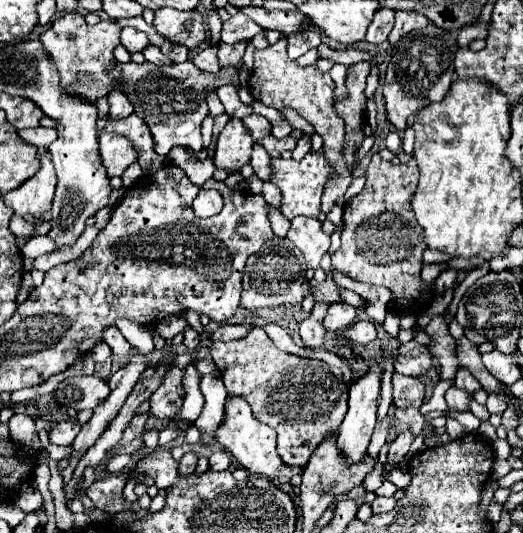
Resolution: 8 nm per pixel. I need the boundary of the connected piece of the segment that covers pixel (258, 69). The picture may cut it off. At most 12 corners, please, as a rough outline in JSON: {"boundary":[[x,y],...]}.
{"boundary":[[286,36],[256,50],[248,90],[276,110],[294,108],[324,138],[336,178],[322,212],[346,194],[344,120],[330,74],[300,66]]}

